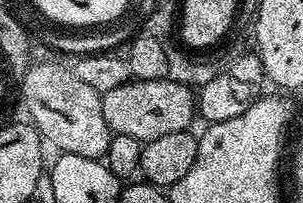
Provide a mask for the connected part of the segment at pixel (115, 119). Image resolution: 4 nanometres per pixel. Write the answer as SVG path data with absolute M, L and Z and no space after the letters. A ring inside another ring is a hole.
M128 80L123 86L113 88L102 96L103 111L105 112L105 124L111 130L112 135L135 137L138 142L145 143L149 140L157 140L157 136L165 136L169 132L181 132L188 129L197 118L197 94L192 87L182 86L180 82L169 80Z

